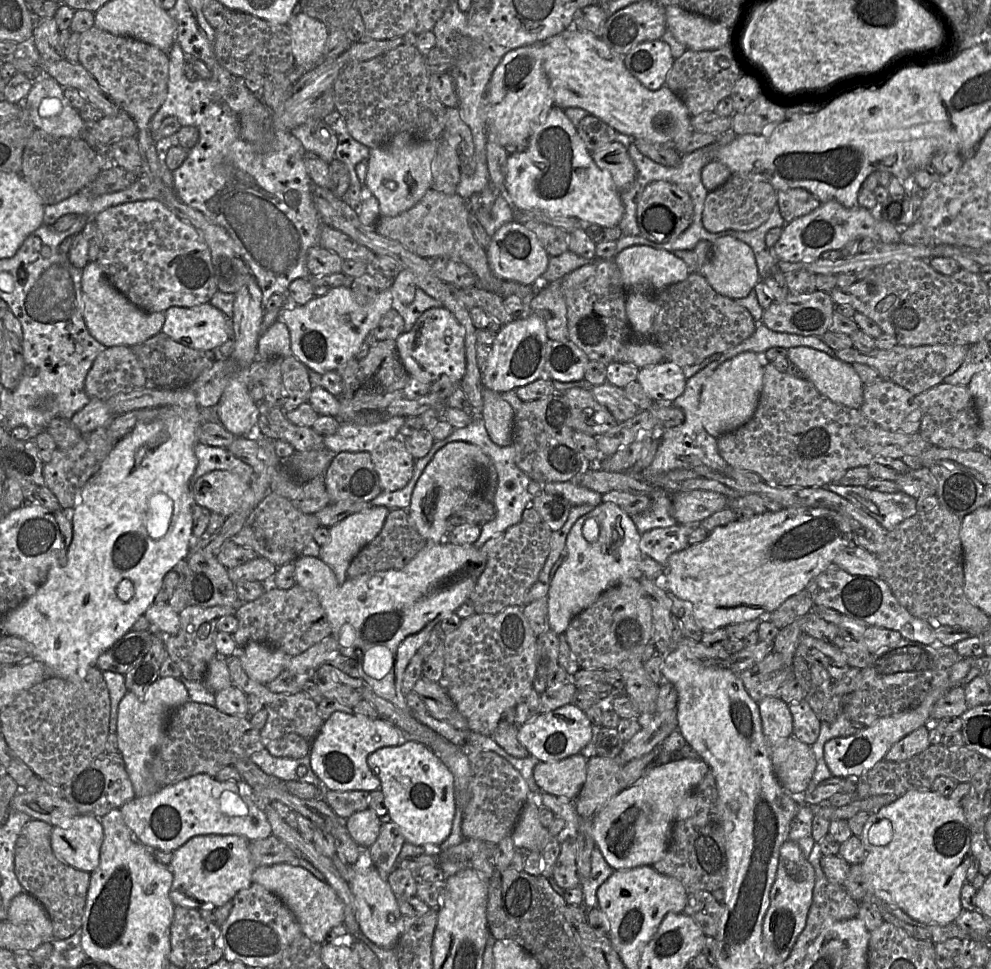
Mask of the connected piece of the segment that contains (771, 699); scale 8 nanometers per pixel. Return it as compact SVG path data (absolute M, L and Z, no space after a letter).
M769 696L758 702L763 734L773 748L793 734L793 718L789 705L779 696Z

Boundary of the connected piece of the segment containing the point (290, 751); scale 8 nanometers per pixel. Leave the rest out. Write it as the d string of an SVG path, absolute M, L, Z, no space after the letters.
M217 654L218 659L224 660L233 685L245 694L254 694L260 698L267 710L268 717L264 727L260 730L264 748L276 757L302 758L309 755L312 744L317 737L324 720L318 713L317 704L304 691L295 694L272 692L266 685L251 679L241 666L236 655L224 656Z

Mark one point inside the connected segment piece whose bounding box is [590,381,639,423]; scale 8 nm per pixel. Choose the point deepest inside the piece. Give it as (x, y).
(612, 397)

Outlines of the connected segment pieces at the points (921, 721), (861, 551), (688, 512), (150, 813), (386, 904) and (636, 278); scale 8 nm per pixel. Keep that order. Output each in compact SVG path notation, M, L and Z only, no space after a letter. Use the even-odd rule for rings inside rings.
M960 657L950 669L949 687L947 689L935 688L926 696L921 704L914 709L881 718L875 723L863 727L851 736L834 737L827 741L824 745L824 759L832 776L857 779L863 773L873 768L879 761L883 760L887 752L895 743L919 727L926 725L927 723L933 723L933 721L930 720L931 710L934 704L949 689L960 685L970 669L971 664L969 661L966 658Z
M846 547L835 556L833 563L852 575L880 576L877 556L861 547Z
M692 490L672 495L672 515L677 524L701 522L725 509L727 497L707 490Z
M197 774L156 792L135 797L120 807L124 821L137 840L149 849L174 852L195 836L239 835L249 841L272 834L264 810L246 794L244 781L220 782L208 774Z
M359 858L359 861L353 865L355 875L349 883L355 899L360 932L380 947L395 949L403 932L402 914L398 899L386 878L382 877L371 864L371 862Z
M644 245L623 249L614 262L628 291L659 292L686 280L690 274L686 263L674 253Z

